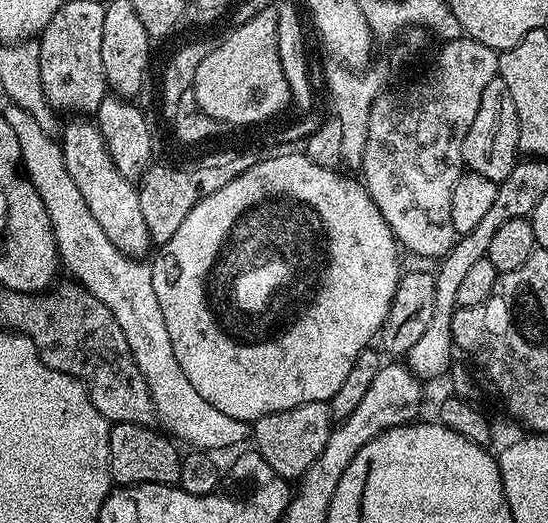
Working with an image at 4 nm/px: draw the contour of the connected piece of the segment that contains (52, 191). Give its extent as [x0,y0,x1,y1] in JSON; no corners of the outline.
[19,123,251,453]

